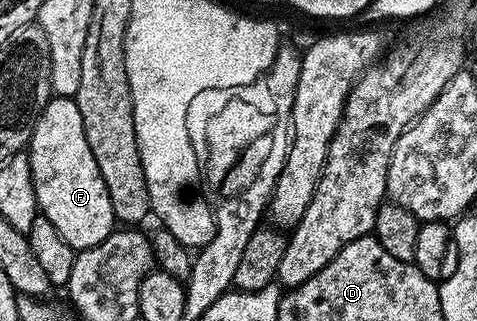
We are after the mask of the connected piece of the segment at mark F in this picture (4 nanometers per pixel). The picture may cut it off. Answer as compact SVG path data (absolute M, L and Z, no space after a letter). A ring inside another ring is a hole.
M75 98L49 99L34 125L26 154L30 161L30 173L39 214L44 215L46 221L50 221L54 229L58 229L58 233L62 233L66 245L70 245L77 252L106 241L106 237L110 237L117 226L114 205L110 205L110 193L106 193L106 181L102 181L102 173L98 173L98 161L94 161L94 153L90 153L90 141L86 141L86 125L82 125L82 113L78 113Z

